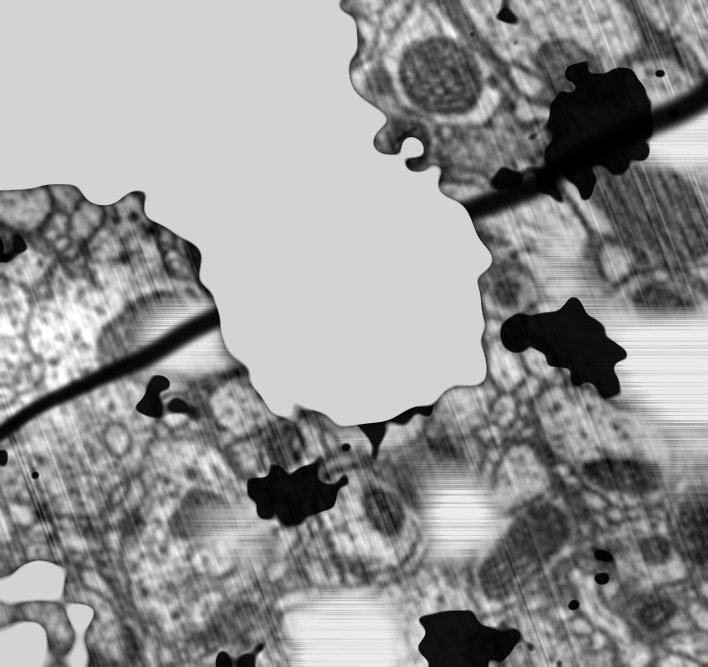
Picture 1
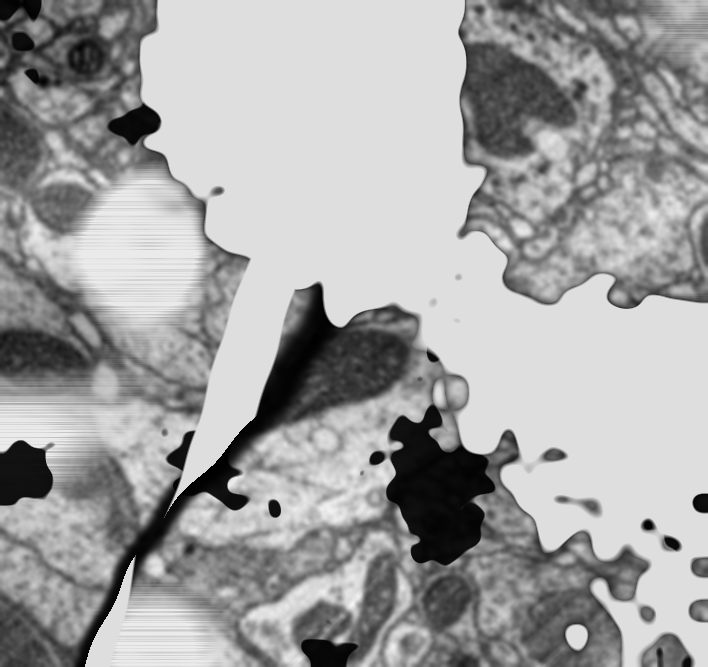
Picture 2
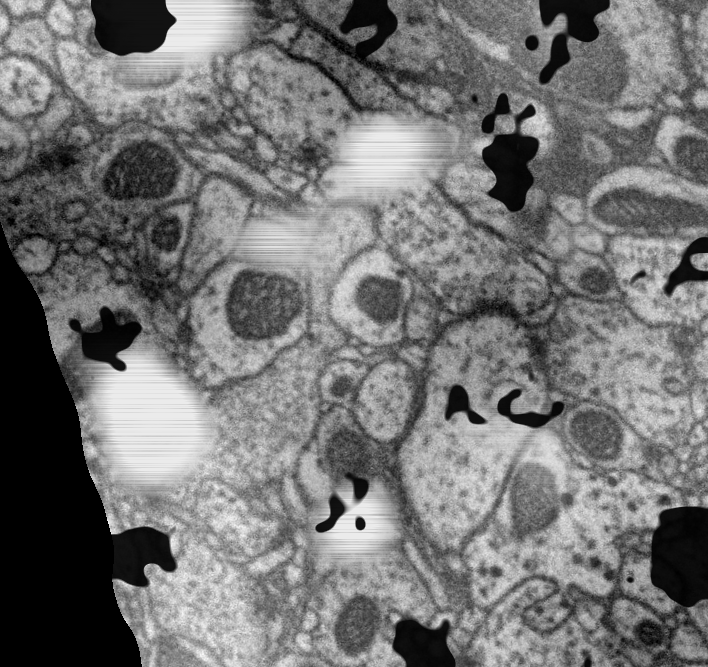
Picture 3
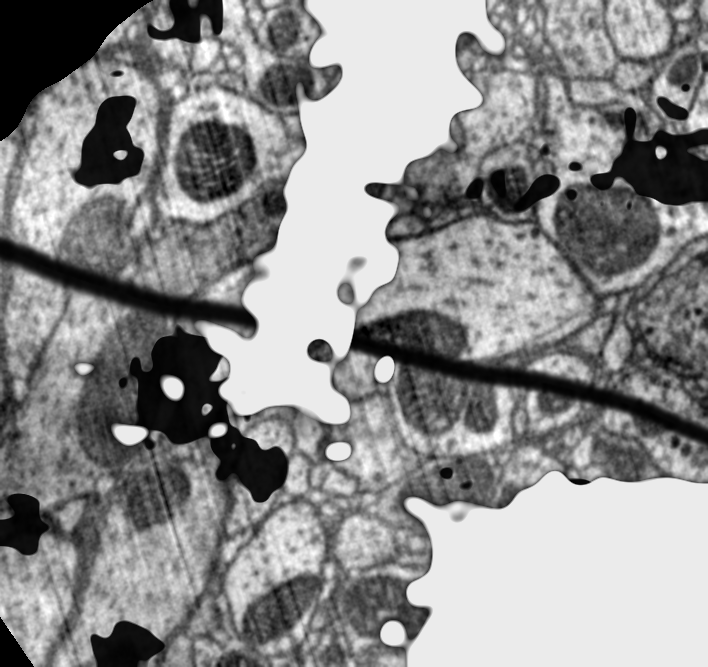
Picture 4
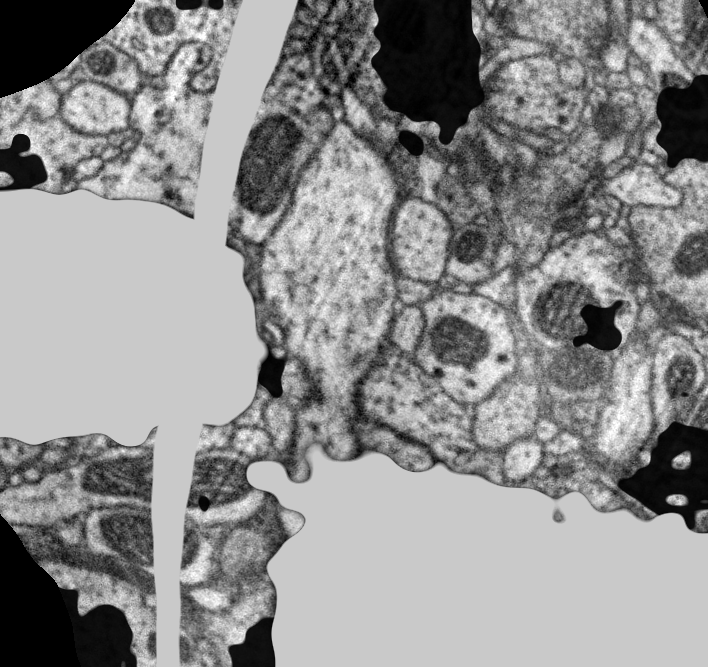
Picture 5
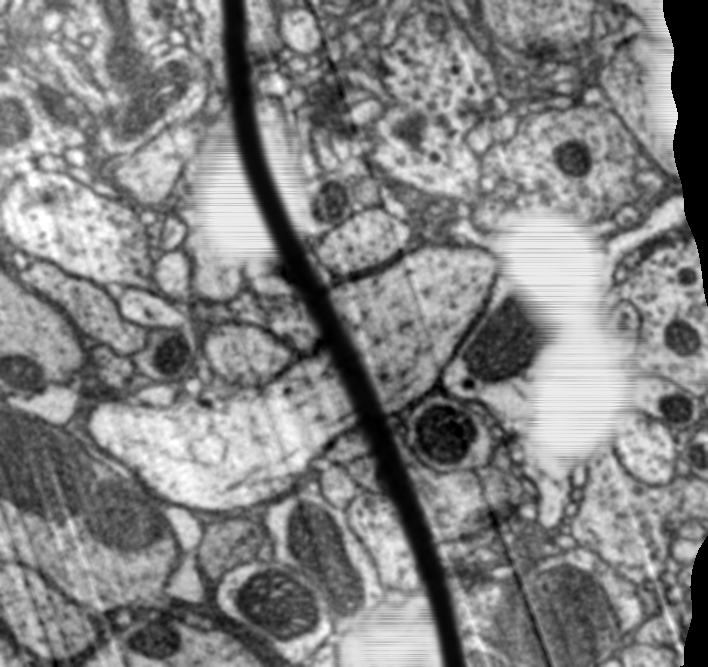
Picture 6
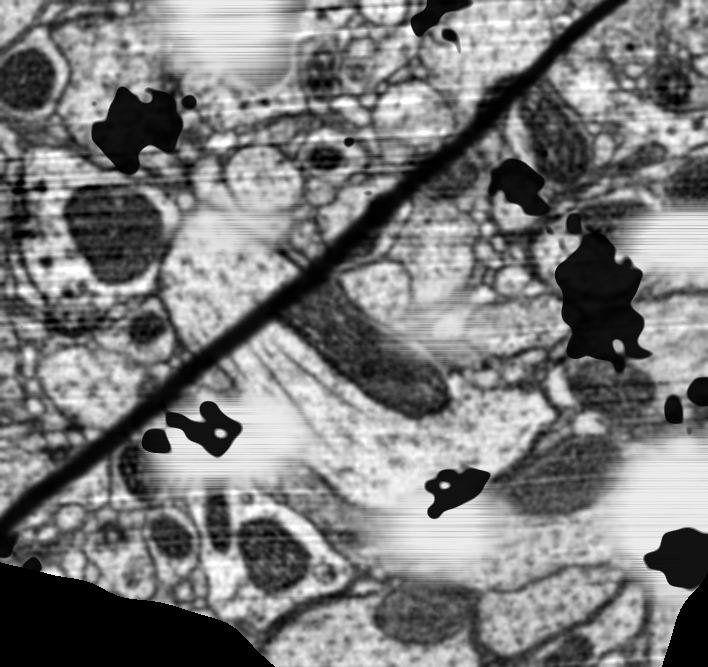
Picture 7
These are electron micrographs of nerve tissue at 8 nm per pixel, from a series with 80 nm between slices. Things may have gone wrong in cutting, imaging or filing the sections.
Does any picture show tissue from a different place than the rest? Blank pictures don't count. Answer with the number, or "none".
none

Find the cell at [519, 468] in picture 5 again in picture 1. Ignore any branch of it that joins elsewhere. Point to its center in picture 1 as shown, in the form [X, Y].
[504, 366]

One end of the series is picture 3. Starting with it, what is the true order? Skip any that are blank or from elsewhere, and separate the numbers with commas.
3, 5, 6, 1, 4, 7, 2

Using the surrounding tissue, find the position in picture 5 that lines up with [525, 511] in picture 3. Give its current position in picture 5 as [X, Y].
[266, 161]

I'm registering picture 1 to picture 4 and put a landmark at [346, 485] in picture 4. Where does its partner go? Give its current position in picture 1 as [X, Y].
[508, 405]

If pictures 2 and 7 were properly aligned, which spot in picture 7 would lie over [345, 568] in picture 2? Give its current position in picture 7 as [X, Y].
[256, 485]

